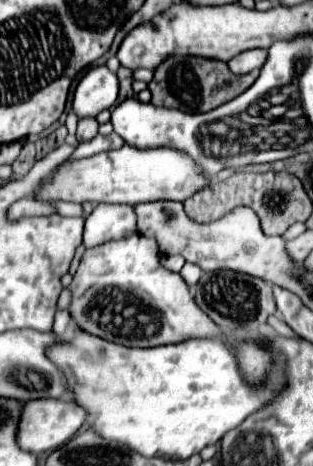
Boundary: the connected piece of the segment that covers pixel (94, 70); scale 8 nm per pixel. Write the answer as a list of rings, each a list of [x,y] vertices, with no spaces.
[[[107,65],[91,67],[75,89],[73,111],[77,117],[97,117],[103,109],[111,109],[119,95],[119,79]]]

